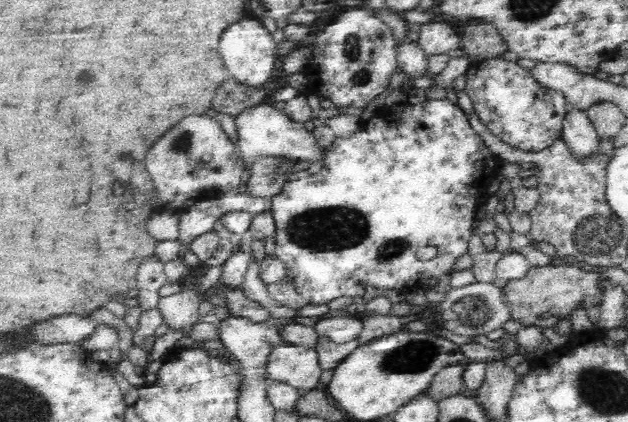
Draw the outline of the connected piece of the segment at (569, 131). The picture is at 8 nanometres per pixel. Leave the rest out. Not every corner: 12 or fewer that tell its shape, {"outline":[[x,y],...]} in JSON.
{"outline":[[570,107],[561,134],[578,155],[602,140],[587,111]]}

